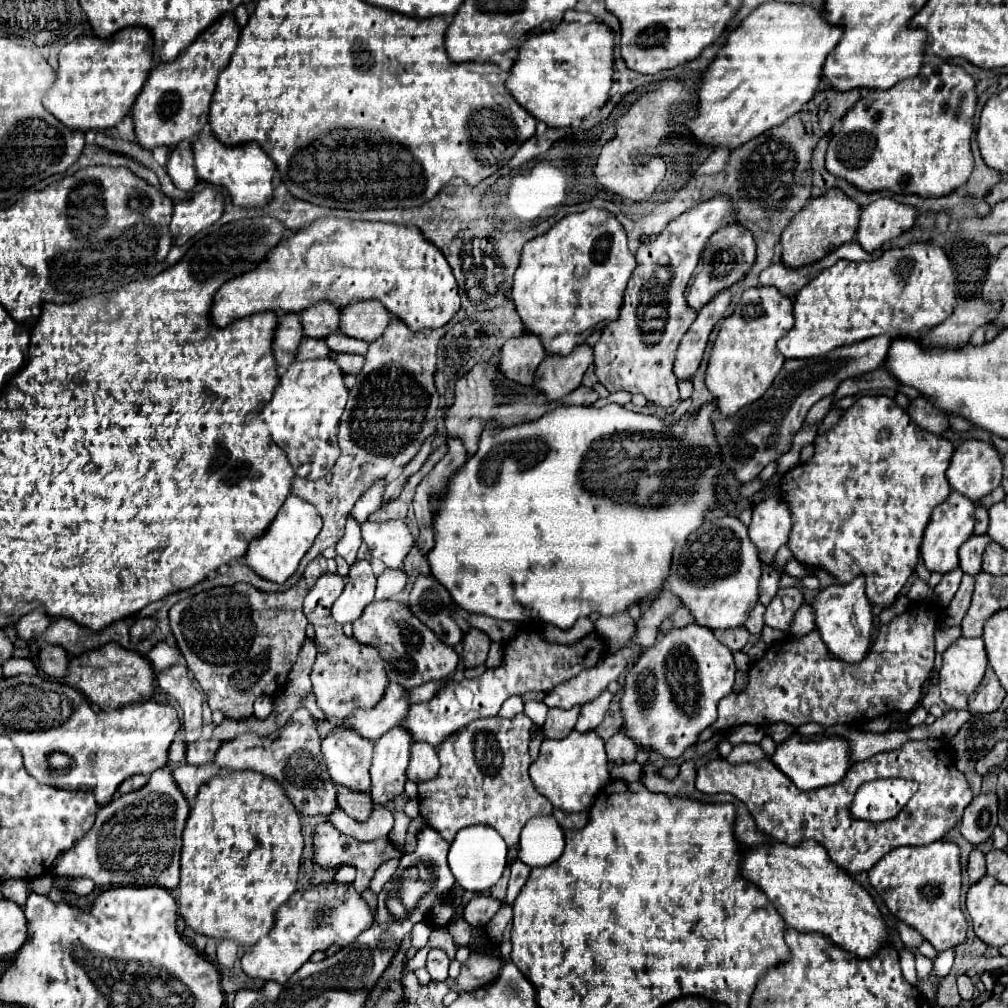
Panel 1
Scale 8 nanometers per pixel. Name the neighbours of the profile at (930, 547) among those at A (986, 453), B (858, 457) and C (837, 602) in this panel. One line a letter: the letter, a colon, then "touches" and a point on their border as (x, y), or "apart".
A: touches (964, 496)
B: touches (928, 522)
C: apart

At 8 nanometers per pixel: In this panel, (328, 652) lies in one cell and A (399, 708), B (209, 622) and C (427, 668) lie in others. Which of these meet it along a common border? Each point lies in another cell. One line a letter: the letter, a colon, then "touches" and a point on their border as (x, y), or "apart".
A: touches (364, 708)
B: touches (308, 592)
C: touches (379, 652)

